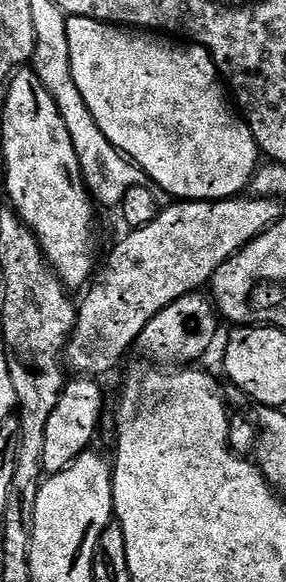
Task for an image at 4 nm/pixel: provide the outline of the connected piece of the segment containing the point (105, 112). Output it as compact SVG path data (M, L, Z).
M67 16L68 40L69 40L69 62L72 63L73 81L77 84L77 89L81 92L81 97L85 100L89 113L93 114L97 126L101 133L117 149L122 152L128 160L134 162L142 169L146 179L150 181L156 189L168 192L175 196L176 201L212 201L228 200L231 197L238 197L240 194L248 191L249 185L254 181L255 173L261 164L261 153L257 142L251 133L251 127L247 125L246 120L233 107L224 85L221 83L218 68L215 67L215 60L202 46L194 42L187 42L182 48L179 44L174 44L174 39L164 38L159 34L148 34L143 30L132 30L127 26L109 24L105 20L94 20L84 16Z

